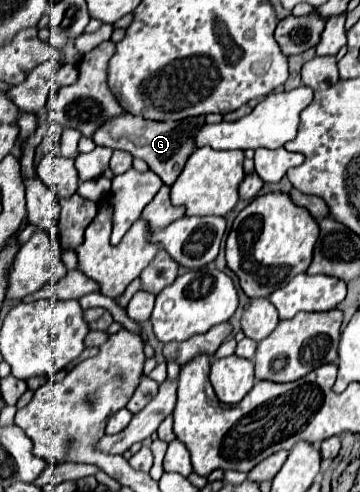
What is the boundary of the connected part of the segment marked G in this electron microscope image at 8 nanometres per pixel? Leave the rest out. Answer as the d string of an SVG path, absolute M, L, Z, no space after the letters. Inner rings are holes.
M125 113L121 117L115 117L113 121L107 121L95 135L93 141L97 145L105 145L111 149L123 149L131 153L137 159L143 159L153 173L161 177L165 185L173 185L173 181L179 177L185 161L195 151L195 139L201 127L205 127L205 115L181 119L181 121L145 121L145 117L135 117L131 113Z

